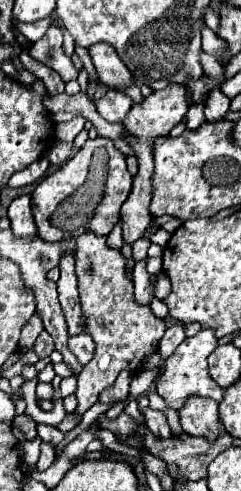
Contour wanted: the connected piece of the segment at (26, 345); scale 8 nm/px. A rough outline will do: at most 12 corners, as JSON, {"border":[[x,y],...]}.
{"border":[[35,313],[23,327],[19,348],[33,348],[44,330],[40,316]]}

